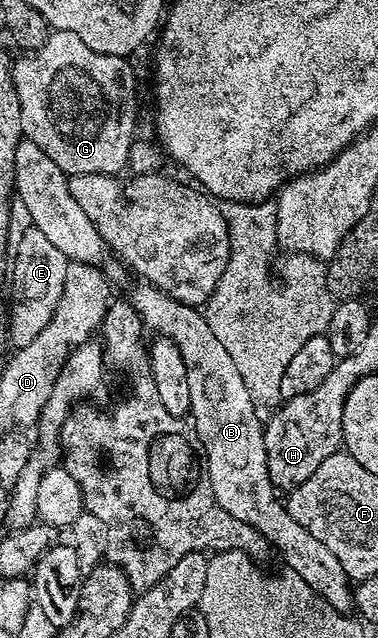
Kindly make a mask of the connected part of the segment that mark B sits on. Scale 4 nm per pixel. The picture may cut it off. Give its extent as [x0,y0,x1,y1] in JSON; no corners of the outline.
[128,283,354,613]

